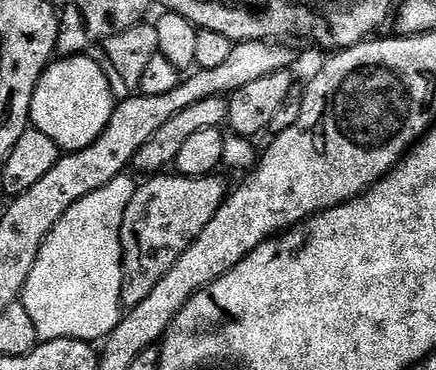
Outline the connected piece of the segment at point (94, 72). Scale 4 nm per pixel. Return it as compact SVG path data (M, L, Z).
M90 56L59 57L57 60L51 61L36 84L36 92L32 96L32 112L30 113L33 129L44 132L44 136L49 136L58 145L59 151L69 152L88 148L98 139L100 132L104 132L104 128L112 116L116 97L114 98L113 92L110 91L110 82L106 79L107 71L102 71L104 66L101 61L99 62L93 62Z

